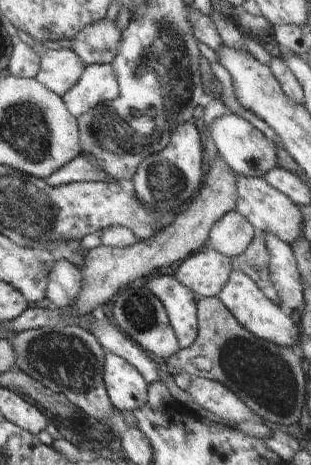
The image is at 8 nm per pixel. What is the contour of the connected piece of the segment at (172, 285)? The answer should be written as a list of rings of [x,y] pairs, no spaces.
[[[157,275],[151,276],[145,280],[144,285],[147,287],[165,307],[169,324],[176,334],[178,345],[181,349],[186,349],[191,346],[198,335],[198,308],[196,305],[197,297],[182,282],[176,281],[173,275]]]

